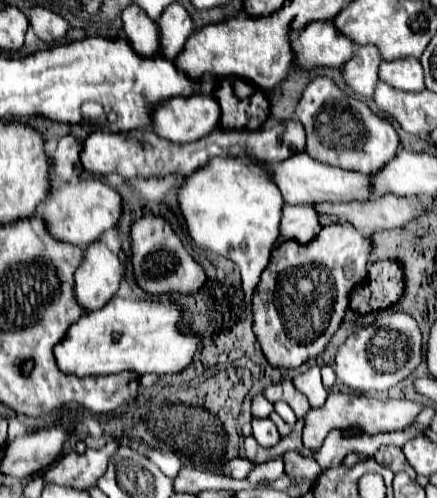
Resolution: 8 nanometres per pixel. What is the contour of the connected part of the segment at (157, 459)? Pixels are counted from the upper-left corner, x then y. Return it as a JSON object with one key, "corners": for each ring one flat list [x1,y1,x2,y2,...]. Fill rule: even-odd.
{"corners":[[150,450,146,456,148,456,148,458,150,458,150,460,152,460,152,462,156,464,156,466,158,466,158,468,168,476,168,478,174,478,174,476,178,474,180,466,182,466,180,458,178,458,176,454,170,454,170,452]]}

